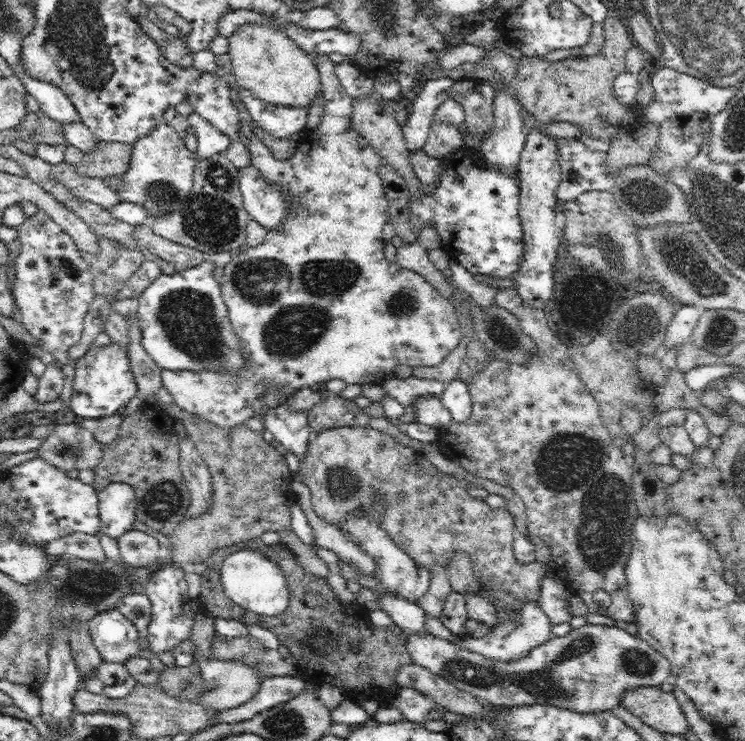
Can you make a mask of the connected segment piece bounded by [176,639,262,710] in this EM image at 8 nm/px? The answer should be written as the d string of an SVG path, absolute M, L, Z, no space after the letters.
M182 640L178 644L178 649L180 652L187 652L192 654L194 661L200 662L200 669L202 679L205 682L205 691L203 695L197 698L197 702L206 708L213 708L214 710L226 710L229 708L234 708L248 702L260 688L262 677L258 675L256 671L256 666L246 665L240 661L222 661L217 659L212 659L210 656L195 657L196 649L192 641Z

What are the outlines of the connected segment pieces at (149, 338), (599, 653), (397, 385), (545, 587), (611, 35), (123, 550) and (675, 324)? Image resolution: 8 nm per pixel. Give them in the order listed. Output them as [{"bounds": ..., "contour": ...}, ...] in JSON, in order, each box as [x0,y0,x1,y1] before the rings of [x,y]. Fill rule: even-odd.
[{"bounds":[137,252,244,375],"contour":[[[216,252],[216,254],[206,253],[204,254],[204,261],[198,266],[187,268],[182,272],[175,271],[173,274],[168,275],[160,273],[157,278],[143,291],[139,297],[139,309],[137,312],[138,326],[142,331],[142,346],[146,349],[148,356],[152,360],[156,361],[156,364],[161,369],[173,370],[173,371],[192,371],[198,372],[199,370],[205,371],[226,371],[230,375],[237,375],[241,366],[244,364],[243,350],[241,350],[240,339],[234,333],[232,324],[230,323],[229,314],[227,311],[226,303],[222,298],[220,281],[216,278],[216,270],[222,270],[231,261],[229,252]]]},{"bounds":[400,623,671,714],"contour":[[[586,623],[584,626],[581,626],[577,629],[572,629],[566,636],[552,636],[548,642],[532,648],[526,656],[521,656],[520,659],[516,661],[509,661],[508,663],[504,661],[498,661],[493,659],[488,659],[488,656],[482,656],[479,652],[472,652],[459,644],[454,644],[449,640],[444,640],[438,636],[434,636],[431,633],[424,632],[424,634],[407,634],[406,630],[400,628],[400,631],[404,633],[406,637],[406,649],[408,649],[408,654],[411,656],[413,663],[416,665],[426,668],[428,671],[431,671],[433,674],[444,678],[444,680],[453,684],[458,690],[468,691],[472,693],[478,699],[481,699],[486,702],[490,702],[494,707],[500,706],[532,706],[534,704],[550,704],[558,708],[572,709],[574,712],[583,712],[584,714],[592,714],[592,712],[604,712],[607,710],[612,710],[617,708],[620,703],[620,698],[627,690],[632,690],[632,688],[638,688],[640,686],[656,686],[664,682],[664,679],[671,674],[670,662],[667,659],[664,659],[664,656],[658,652],[655,648],[652,648],[651,644],[648,644],[645,640],[642,640],[636,635],[628,633],[622,628],[616,627],[616,625],[610,624],[590,624]]]},{"bounds":[382,375,447,407],"contour":[[[411,375],[404,379],[398,379],[395,376],[389,378],[382,388],[389,396],[396,398],[402,406],[407,407],[421,396],[436,395],[440,397],[446,385],[447,383],[442,381],[417,378]]]},{"bounds":[537,574,571,625],"contour":[[[548,574],[540,586],[540,598],[537,602],[553,625],[569,622],[571,619],[571,616],[567,616],[568,599],[566,599],[564,585],[565,582],[562,584]]]},{"bounds":[511,6,644,140],"contour":[[[608,6],[608,16],[603,22],[605,41],[602,52],[594,56],[590,60],[590,64],[582,64],[582,58],[574,59],[566,58],[566,60],[558,60],[558,62],[549,62],[542,60],[540,57],[522,58],[518,62],[518,74],[513,79],[511,85],[517,93],[516,98],[530,116],[542,124],[550,124],[554,122],[568,122],[578,126],[582,133],[598,140],[611,140],[612,138],[622,138],[628,134],[634,134],[638,127],[641,126],[644,119],[635,114],[635,106],[625,105],[616,101],[613,96],[614,80],[626,71],[625,56],[628,49],[635,45],[631,36],[628,25],[619,13],[614,12],[614,6]]]},{"bounds":[117,530,163,568],"contour":[[[130,530],[117,540],[120,556],[126,565],[140,568],[154,564],[154,561],[163,554],[159,547],[158,540],[150,536],[148,532],[140,530]]]},{"bounds":[661,305,701,353],"contour":[[[679,305],[666,332],[664,342],[662,342],[661,353],[672,346],[678,347],[682,342],[693,334],[697,326],[701,313],[695,305]]]}]

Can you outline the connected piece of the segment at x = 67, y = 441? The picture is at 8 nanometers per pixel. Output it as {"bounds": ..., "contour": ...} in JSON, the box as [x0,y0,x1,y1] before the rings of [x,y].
{"bounds":[36,417,102,471],"contour":[[[72,417],[50,425],[53,425],[53,431],[44,438],[41,446],[36,449],[42,459],[48,461],[52,466],[65,471],[69,471],[72,468],[82,471],[98,466],[100,460],[102,460],[102,447],[89,430],[77,424]]]}

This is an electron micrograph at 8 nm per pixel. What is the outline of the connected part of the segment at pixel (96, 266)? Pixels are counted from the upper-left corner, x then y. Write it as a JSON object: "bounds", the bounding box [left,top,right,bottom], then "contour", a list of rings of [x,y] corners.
{"bounds":[80,238,145,296],"contour":[[[98,238],[100,250],[95,255],[80,252],[88,263],[95,296],[118,294],[145,261],[143,251],[124,247],[112,239]]]}

